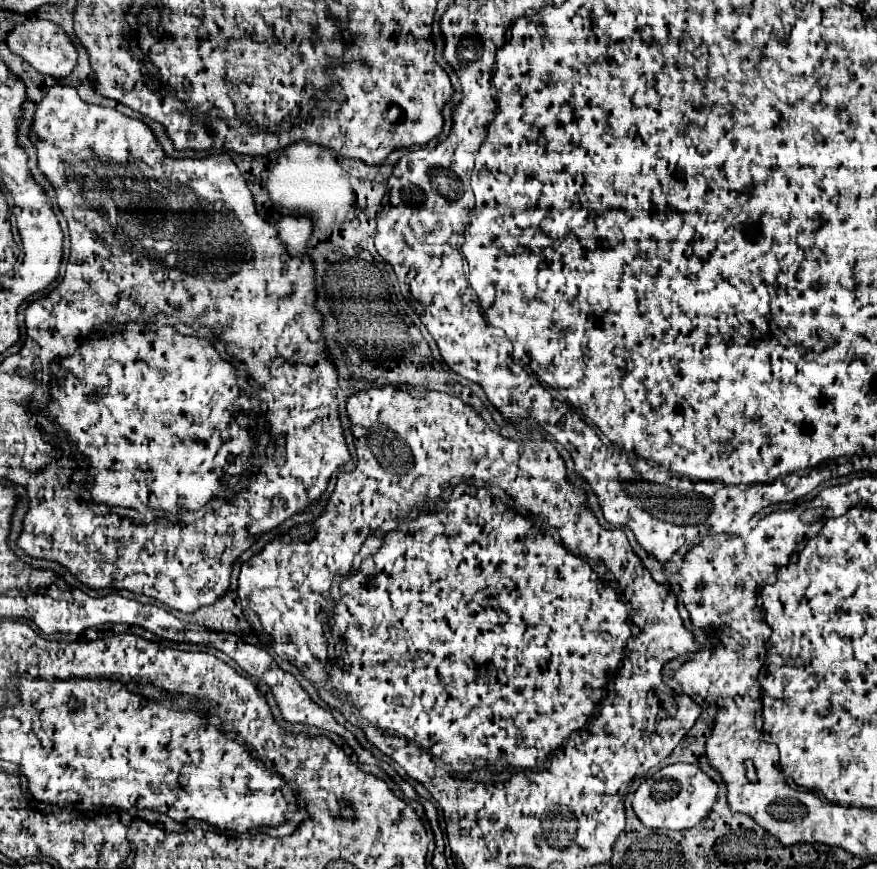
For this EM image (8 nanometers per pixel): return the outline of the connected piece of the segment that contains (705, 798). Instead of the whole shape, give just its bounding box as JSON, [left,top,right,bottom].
[633,764,719,830]

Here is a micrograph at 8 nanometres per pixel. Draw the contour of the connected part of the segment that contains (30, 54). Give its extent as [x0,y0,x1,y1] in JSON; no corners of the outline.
[7,20,79,78]

